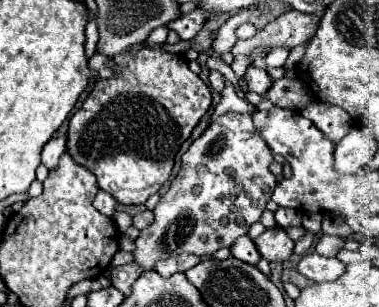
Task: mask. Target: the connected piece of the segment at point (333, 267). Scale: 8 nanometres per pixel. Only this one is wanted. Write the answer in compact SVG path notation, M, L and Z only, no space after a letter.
M311 252L301 258L297 270L313 282L323 282L323 280L337 280L345 272L345 264L339 262L337 258L327 258L317 252Z

